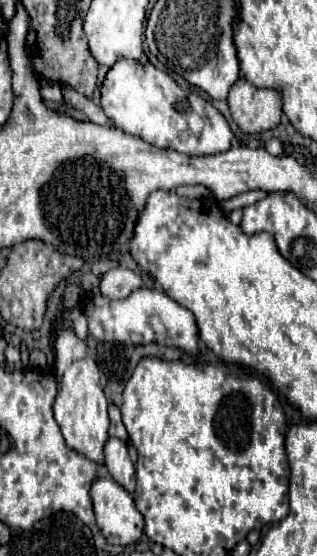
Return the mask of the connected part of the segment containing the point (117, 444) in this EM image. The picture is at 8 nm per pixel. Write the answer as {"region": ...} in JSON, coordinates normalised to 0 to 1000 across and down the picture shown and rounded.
{"region":[[[344,788],[331,799],[331,838],[350,860],[382,871],[407,888],[426,885],[426,838],[407,824],[401,799],[375,788]]]}

